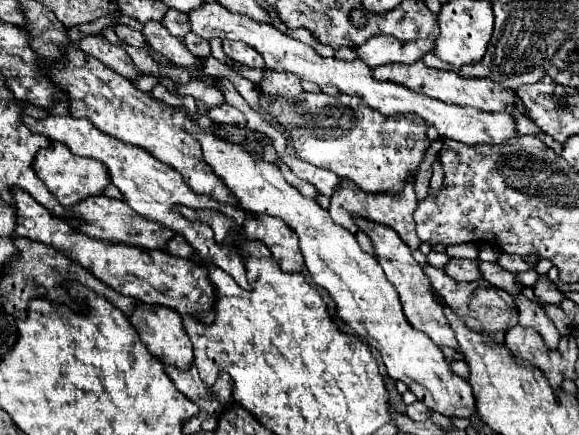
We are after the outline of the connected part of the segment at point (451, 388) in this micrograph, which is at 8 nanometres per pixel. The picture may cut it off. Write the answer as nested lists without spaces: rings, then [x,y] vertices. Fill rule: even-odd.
[[[198,133],[198,141],[202,145],[204,161],[236,195],[242,209],[280,217],[294,229],[300,237],[300,251],[312,281],[328,291],[336,303],[336,315],[352,329],[352,333],[380,353],[388,375],[404,381],[428,409],[446,417],[470,419],[476,413],[476,399],[470,383],[450,369],[442,349],[432,343],[426,333],[410,327],[400,307],[396,287],[386,279],[380,263],[360,249],[356,237],[342,225],[334,223],[328,211],[314,199],[308,199],[294,189],[274,163],[256,159],[244,147],[222,141],[214,135]]]

